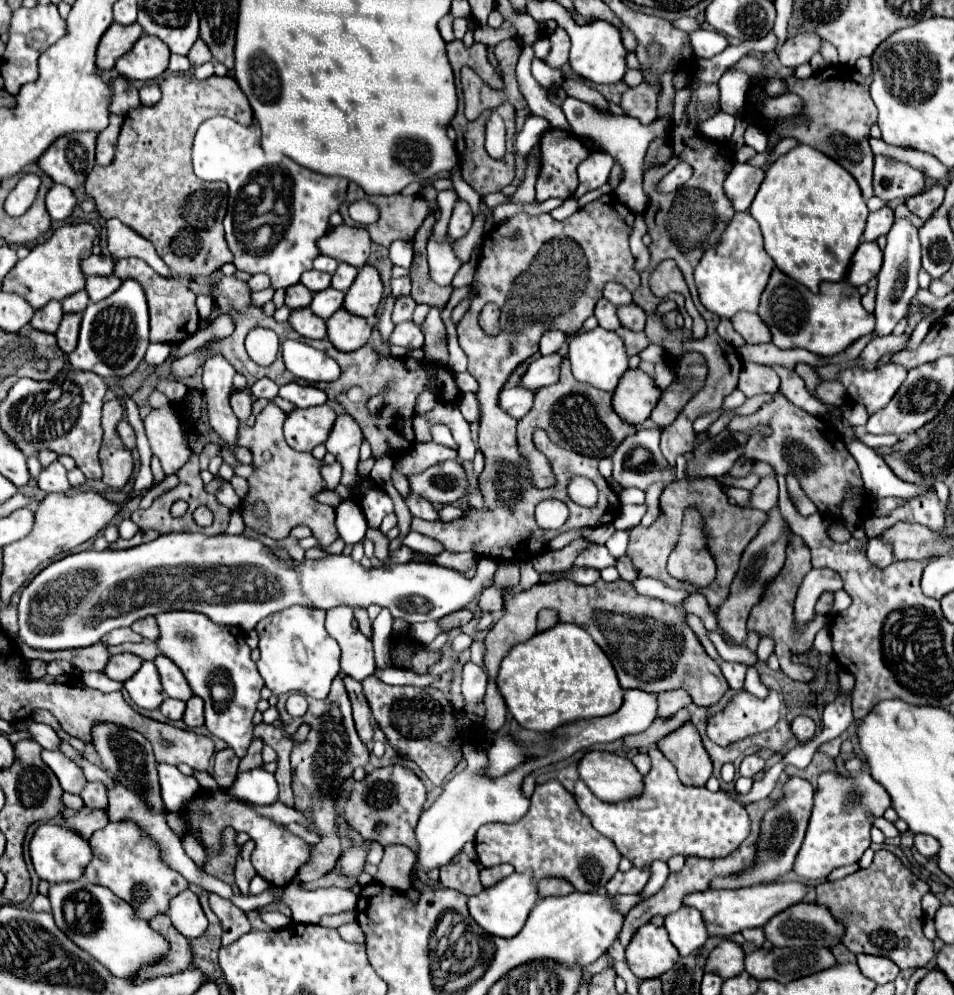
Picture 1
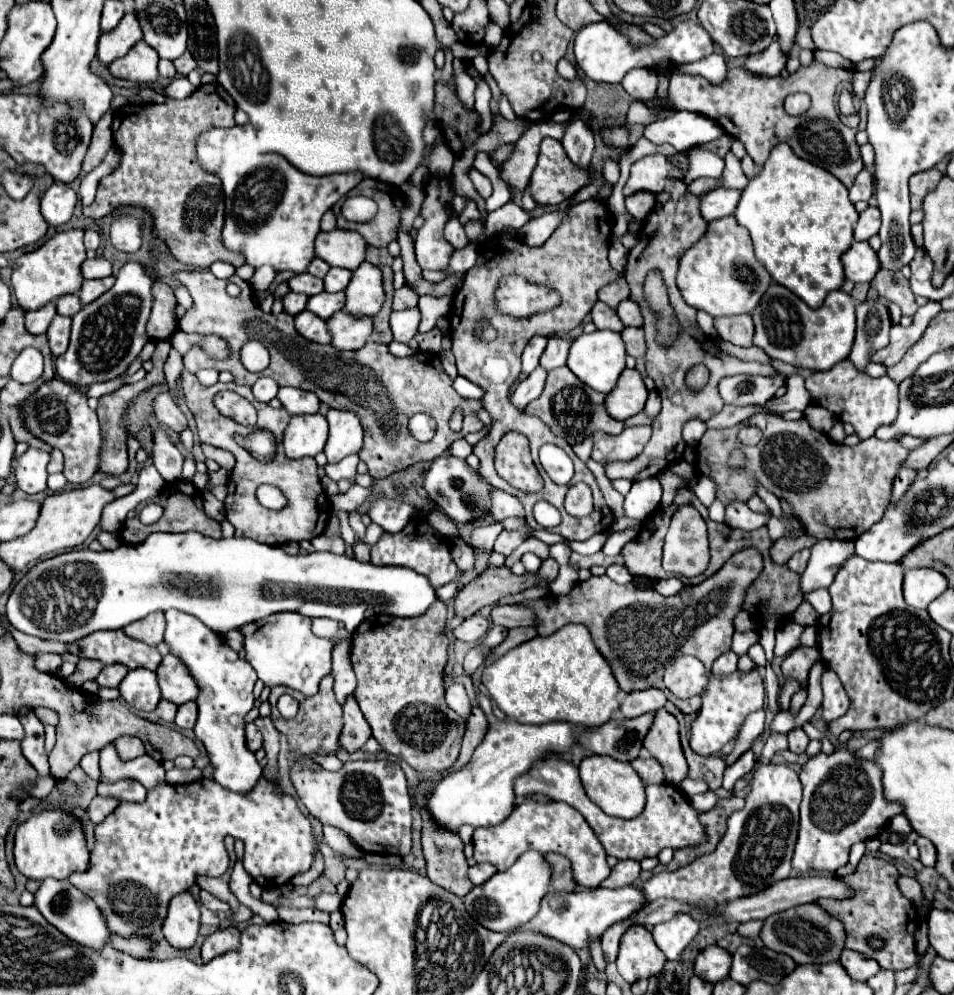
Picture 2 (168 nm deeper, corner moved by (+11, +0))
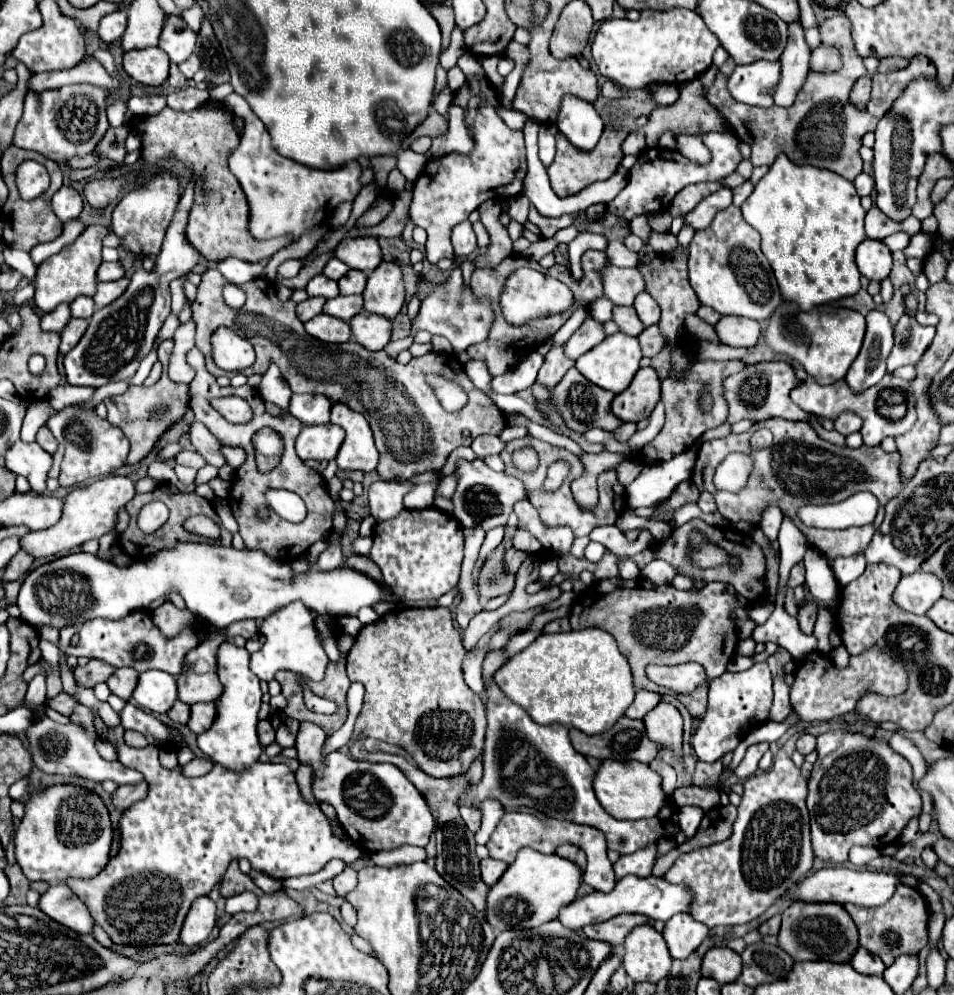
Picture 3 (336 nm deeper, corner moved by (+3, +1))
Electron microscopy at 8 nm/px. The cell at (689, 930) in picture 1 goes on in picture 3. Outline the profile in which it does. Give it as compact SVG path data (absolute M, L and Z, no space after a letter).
M689 913L673 915L663 929L663 937L673 959L687 959L701 945L707 933L709 929L695 921Z

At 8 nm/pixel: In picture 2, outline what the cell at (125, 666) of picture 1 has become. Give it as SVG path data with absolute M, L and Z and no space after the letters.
M111 664L111 666L105 666L103 670L101 670L101 674L97 676L97 684L99 686L107 686L107 688L117 688L119 684L121 684L121 680L125 678L125 674L127 674L129 670L123 666L123 664Z

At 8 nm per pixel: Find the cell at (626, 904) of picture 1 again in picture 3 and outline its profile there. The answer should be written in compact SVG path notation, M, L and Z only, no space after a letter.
M783 749L775 755L773 767L769 771L757 773L745 779L743 799L737 807L737 819L733 823L733 833L729 839L681 855L675 865L663 875L669 883L685 885L693 893L691 917L705 923L707 927L717 925L741 925L757 919L767 907L771 907L789 887L799 883L813 865L813 849L809 837L809 811L805 807L807 779L795 767L795 763L785 755Z

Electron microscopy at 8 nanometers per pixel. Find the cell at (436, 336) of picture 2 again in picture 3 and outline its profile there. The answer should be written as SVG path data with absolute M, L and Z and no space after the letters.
M408 336L404 339L400 339L400 340L397 340L397 341L390 341L386 347L384 348L384 350L386 351L386 353L393 357L393 358L396 358L397 355L405 350L405 349L408 349L410 347L410 345L412 345L414 342L414 339L412 336Z

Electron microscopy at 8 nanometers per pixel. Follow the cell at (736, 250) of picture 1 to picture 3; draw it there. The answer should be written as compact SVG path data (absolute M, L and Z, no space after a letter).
M731 205L717 213L713 223L697 231L689 245L689 283L701 305L713 307L721 315L739 315L765 321L781 303L781 291L767 257L761 251L759 233Z

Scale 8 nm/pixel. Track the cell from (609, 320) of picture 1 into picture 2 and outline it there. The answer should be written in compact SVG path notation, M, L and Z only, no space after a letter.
M597 302L597 304L593 306L593 310L591 310L591 320L593 320L593 324L595 324L599 330L607 328L607 330L613 330L613 332L621 332L621 330L625 328L623 322L621 322L621 318L617 316L617 312L615 312L613 308L609 308L607 304L603 304L603 302Z

